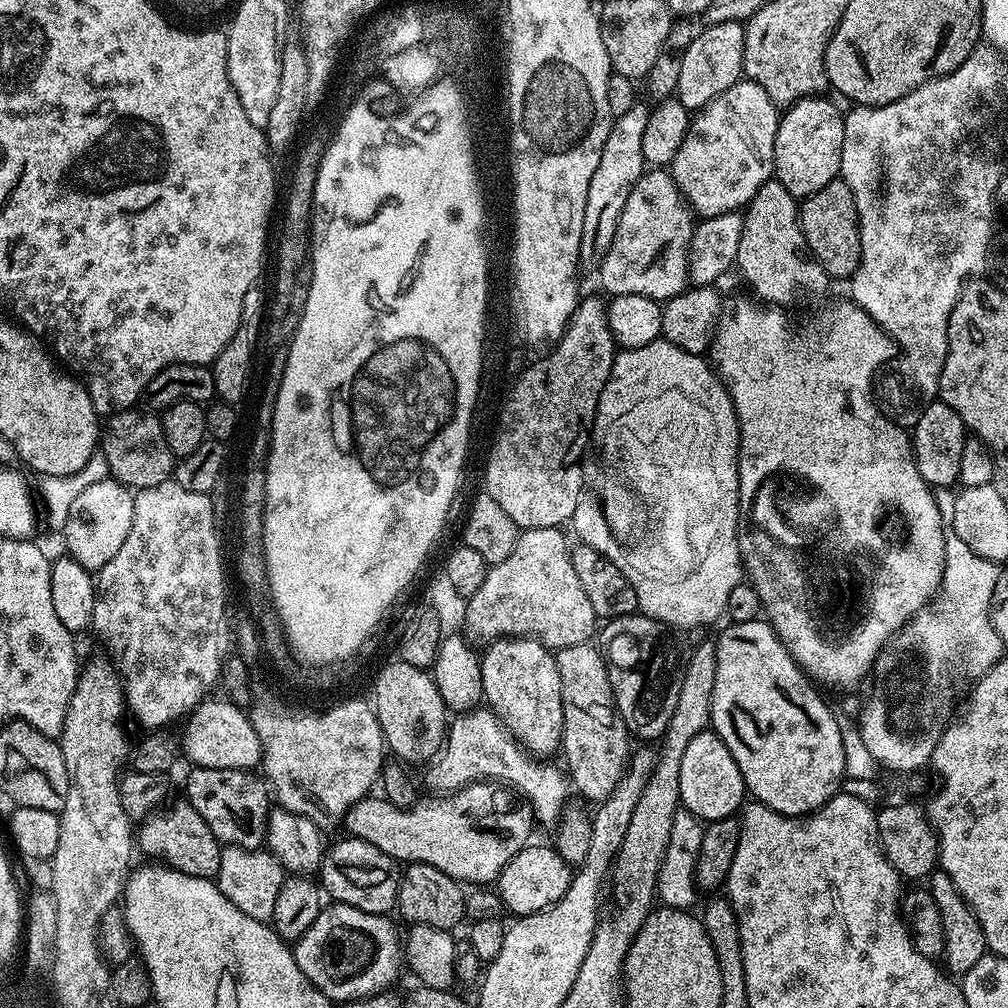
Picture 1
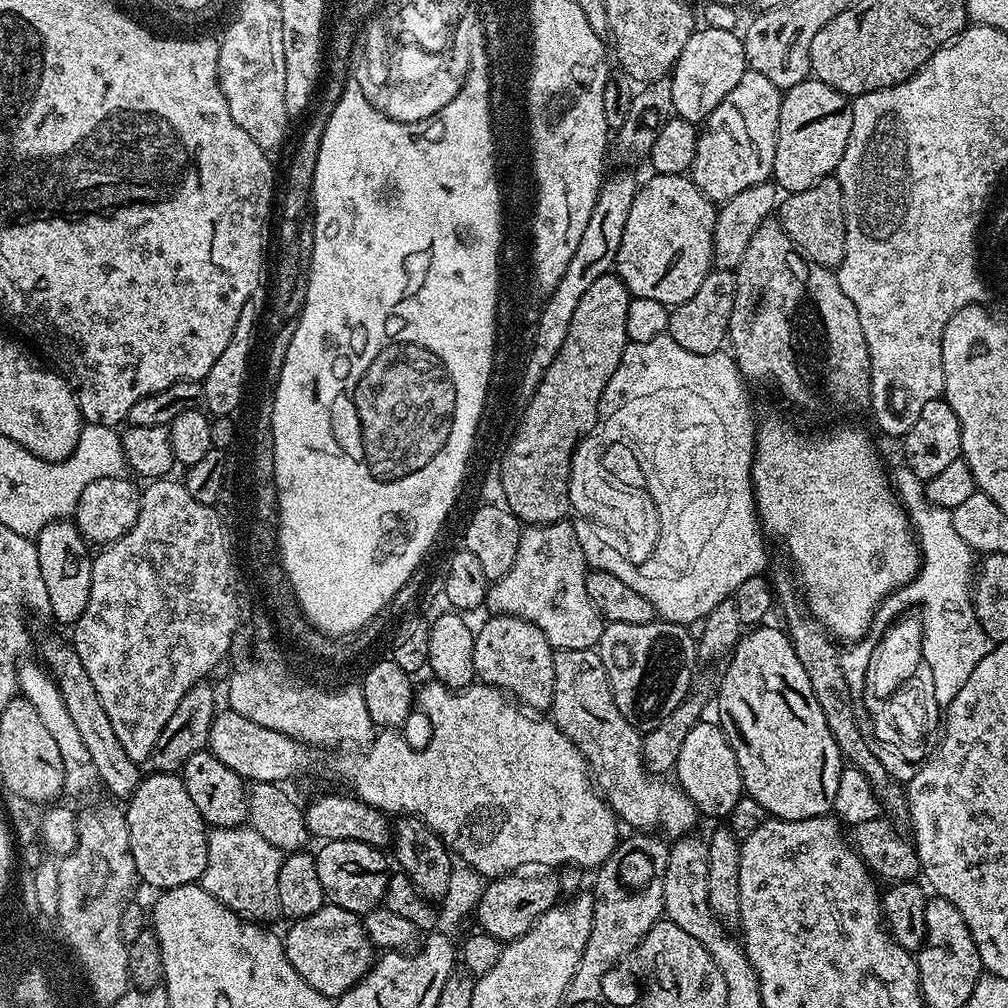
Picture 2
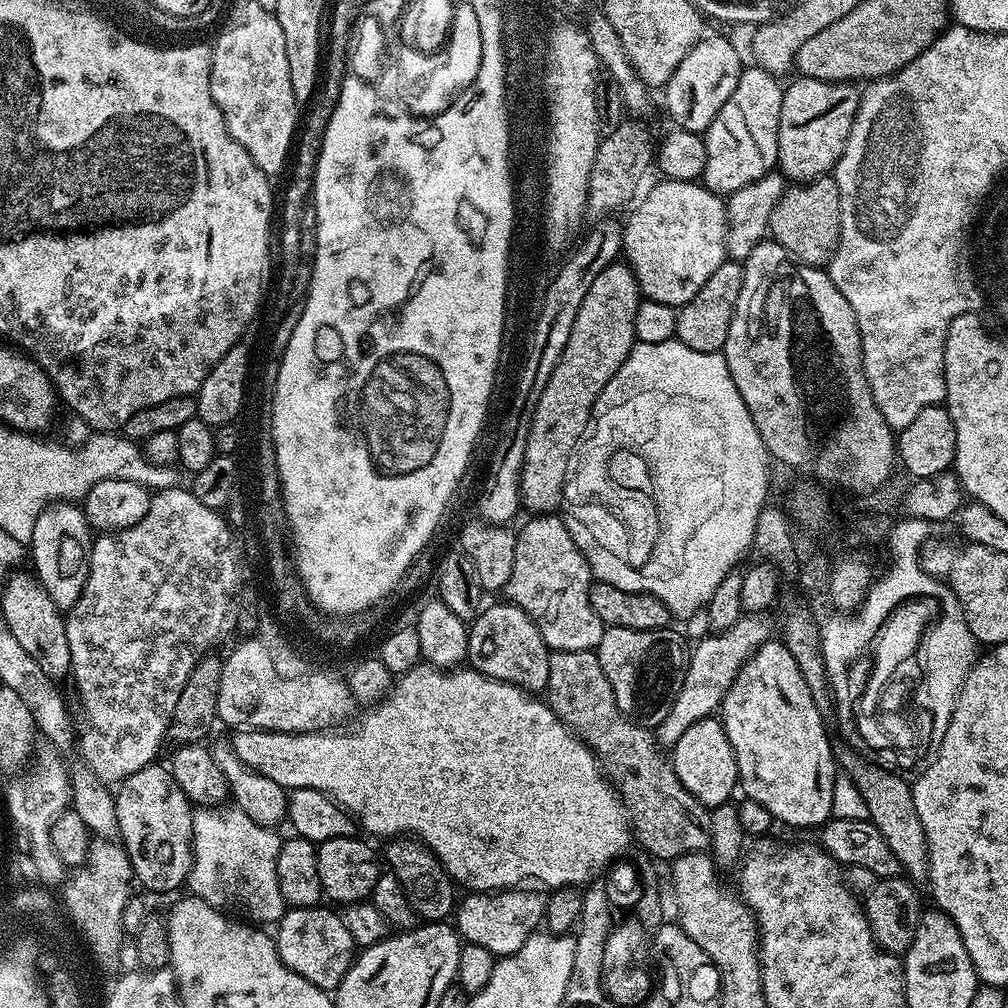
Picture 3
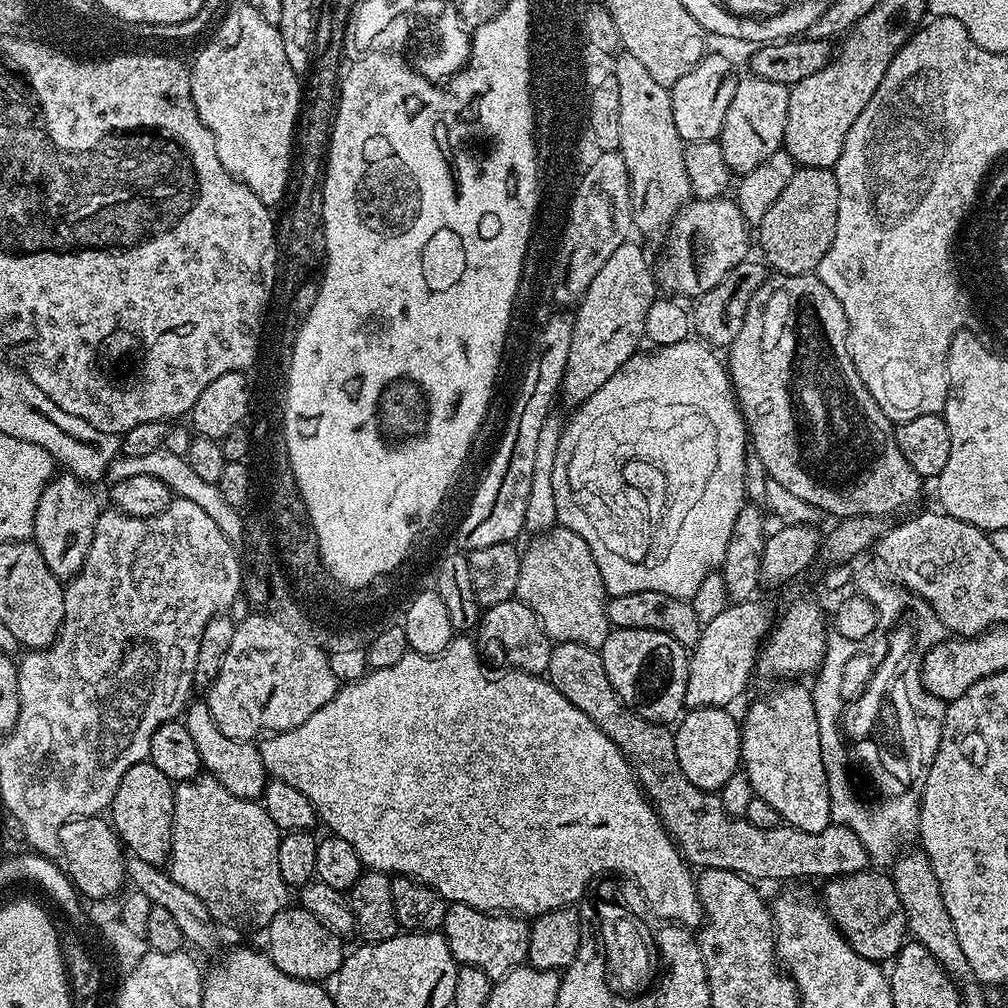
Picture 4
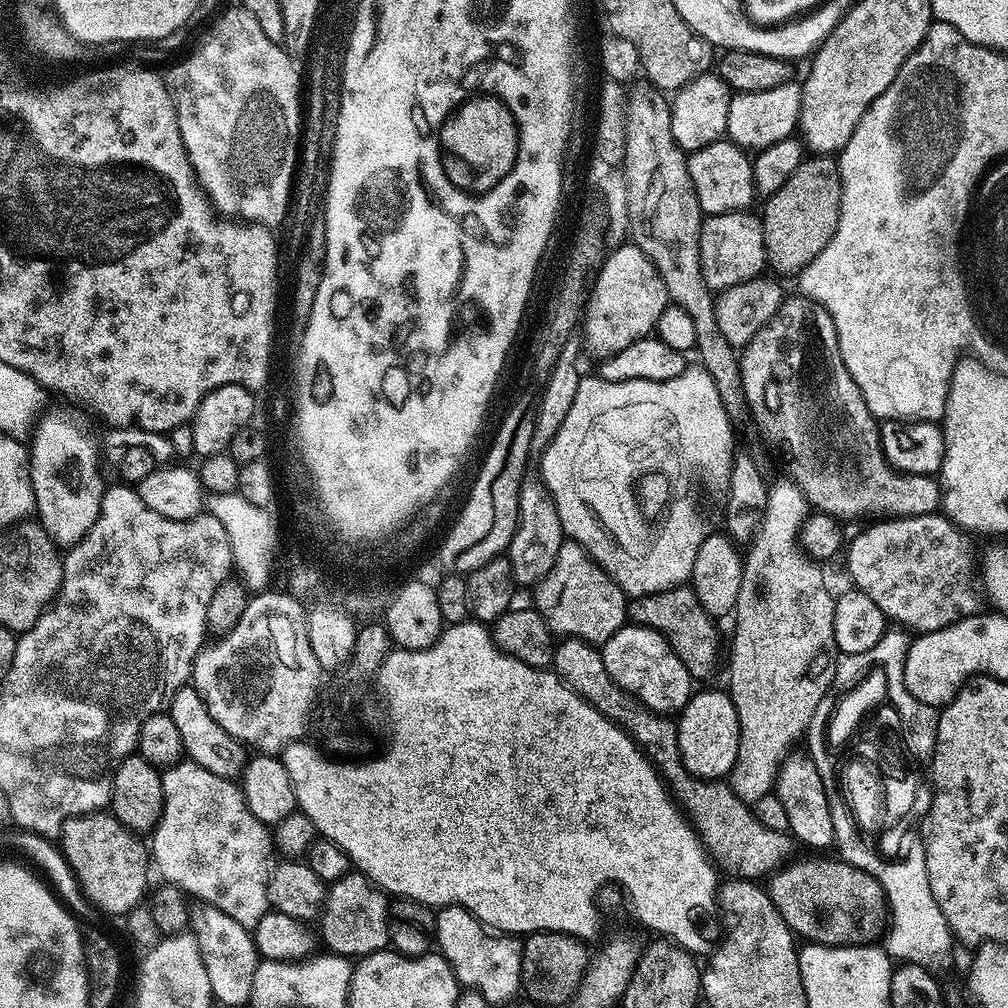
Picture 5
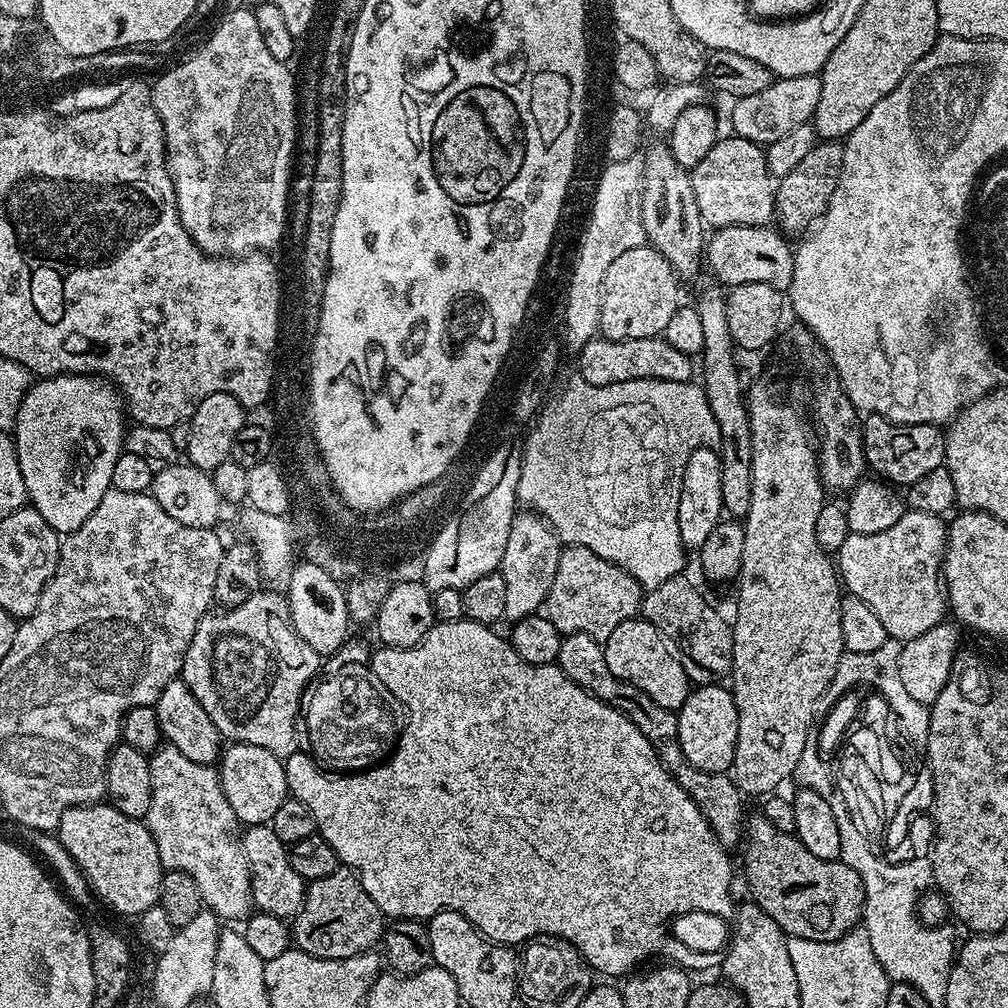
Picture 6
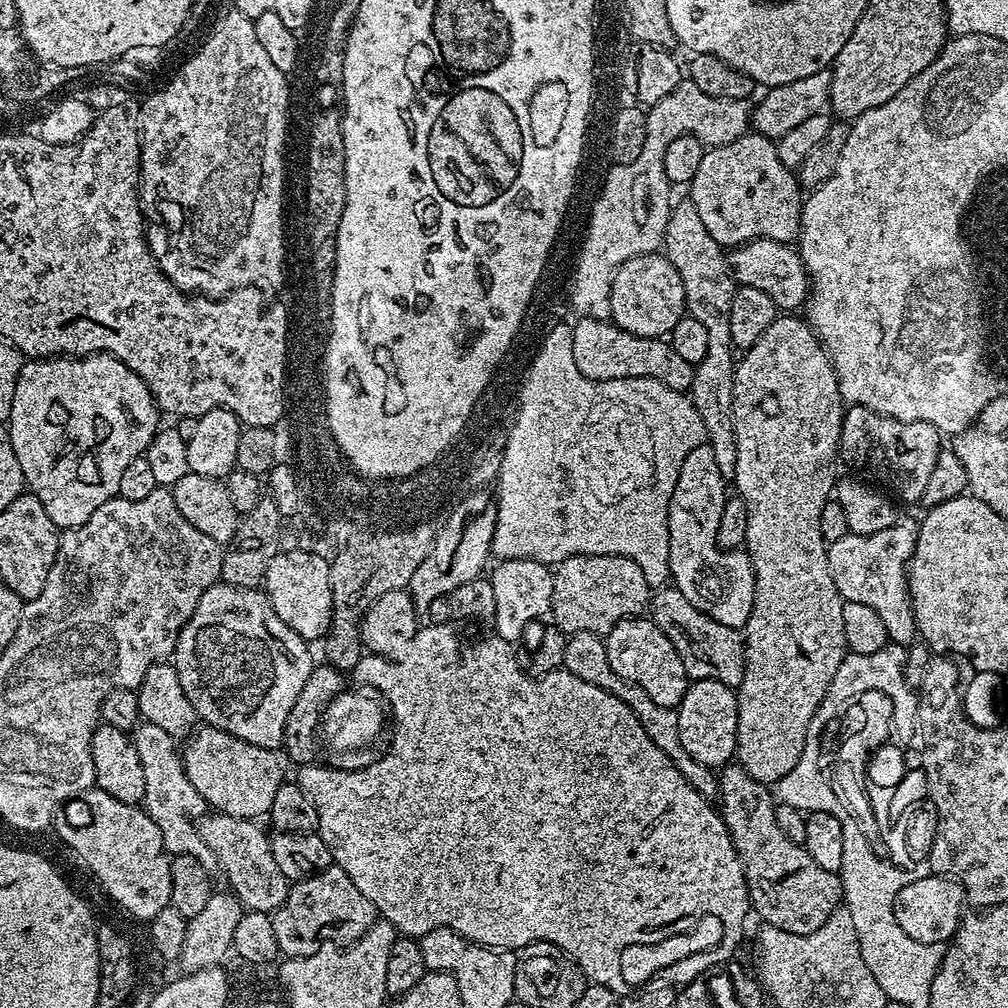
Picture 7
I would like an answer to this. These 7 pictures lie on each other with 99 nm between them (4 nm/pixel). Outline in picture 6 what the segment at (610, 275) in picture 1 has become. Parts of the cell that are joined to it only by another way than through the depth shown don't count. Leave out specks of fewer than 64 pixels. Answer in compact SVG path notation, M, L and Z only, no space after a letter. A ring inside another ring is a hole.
M726 226L717 228L706 240L706 264L712 267L717 281L724 286L766 282L787 293L794 274L794 248L775 227Z

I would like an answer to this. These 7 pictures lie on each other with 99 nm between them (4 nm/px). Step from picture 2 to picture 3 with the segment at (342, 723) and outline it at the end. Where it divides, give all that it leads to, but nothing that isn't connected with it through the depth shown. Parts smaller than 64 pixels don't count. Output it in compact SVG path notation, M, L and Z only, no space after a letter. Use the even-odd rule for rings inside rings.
M244 638L240 645L233 650L229 656L223 661L223 668L221 670L221 686L218 691L217 717L221 721L223 719L232 727L232 730L251 730L254 728L261 728L264 732L319 732L321 730L331 729L348 711L354 707L354 701L351 700L349 694L344 692L344 687L341 684L336 684L334 678L328 676L304 676L304 680L280 680L280 676L276 676L276 672L272 672L272 660L268 660L268 652L264 652L264 647L254 638Z

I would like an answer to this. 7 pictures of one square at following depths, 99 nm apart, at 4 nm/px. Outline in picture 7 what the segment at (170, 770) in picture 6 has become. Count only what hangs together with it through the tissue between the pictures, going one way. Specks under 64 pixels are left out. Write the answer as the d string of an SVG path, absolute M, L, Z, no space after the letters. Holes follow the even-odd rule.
M147 722L137 723L131 738L138 750L138 759L142 762L142 771L146 777L146 794L142 807L154 822L154 826L162 830L164 849L172 856L180 856L183 852L190 854L198 858L202 866L211 869L216 864L216 859L206 842L202 842L194 823L205 815L206 805L202 794L194 790L190 778L184 772L184 761L178 751L177 741L170 734L166 734L166 730Z

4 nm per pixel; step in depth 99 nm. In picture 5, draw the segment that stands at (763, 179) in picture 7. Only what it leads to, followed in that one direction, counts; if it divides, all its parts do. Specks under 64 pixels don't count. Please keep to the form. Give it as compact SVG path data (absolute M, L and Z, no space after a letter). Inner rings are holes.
M721 138L710 142L710 146L702 146L702 150L687 153L687 157L690 182L694 186L694 194L698 194L701 213L717 216L753 207L752 160L745 149L727 138Z

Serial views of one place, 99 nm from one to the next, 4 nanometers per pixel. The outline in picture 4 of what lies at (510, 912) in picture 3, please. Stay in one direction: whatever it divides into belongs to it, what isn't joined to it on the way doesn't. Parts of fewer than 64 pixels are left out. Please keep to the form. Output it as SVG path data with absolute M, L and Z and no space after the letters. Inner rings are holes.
M449 903L442 935L446 938L457 965L478 966L478 970L485 972L495 982L527 961L529 927L529 921L516 914L479 912L477 908L465 904Z

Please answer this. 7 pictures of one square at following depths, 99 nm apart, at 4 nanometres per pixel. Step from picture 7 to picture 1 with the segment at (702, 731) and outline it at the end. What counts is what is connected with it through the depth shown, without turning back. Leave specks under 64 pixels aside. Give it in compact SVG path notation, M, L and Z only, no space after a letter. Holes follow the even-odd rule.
M711 730L698 734L698 738L690 741L690 746L686 746L686 754L682 754L682 778L680 779L681 805L691 812L697 820L711 822L721 820L727 816L736 816L741 811L745 800L746 789L742 774L738 770L738 762L734 762L730 750L726 750L722 738Z

